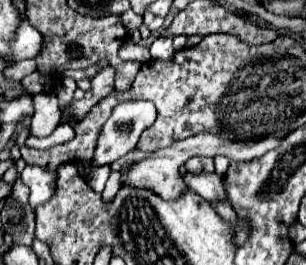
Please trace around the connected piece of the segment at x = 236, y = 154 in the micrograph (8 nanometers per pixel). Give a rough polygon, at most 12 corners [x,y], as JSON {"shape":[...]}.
{"shape":[[195,134],[147,154],[121,178],[165,200],[187,190],[179,168],[191,156],[251,160],[281,138],[241,142]]}

